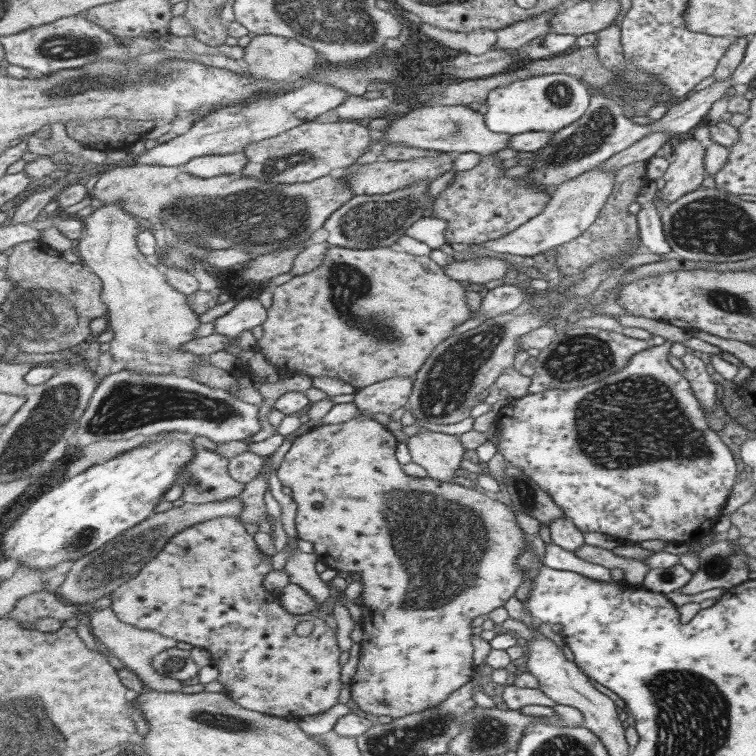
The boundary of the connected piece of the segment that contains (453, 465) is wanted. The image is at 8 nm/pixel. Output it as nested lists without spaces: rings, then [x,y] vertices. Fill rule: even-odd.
[[[422,432],[411,437],[408,446],[413,461],[424,465],[430,477],[452,483],[469,452],[461,436],[444,432]]]

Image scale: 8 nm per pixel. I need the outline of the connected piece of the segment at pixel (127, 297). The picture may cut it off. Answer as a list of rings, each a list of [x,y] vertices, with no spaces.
[[[122,203],[99,204],[99,209],[87,219],[86,235],[79,245],[80,256],[98,276],[102,277],[105,287],[103,299],[110,307],[111,329],[115,333],[110,342],[110,351],[114,362],[123,362],[124,369],[144,374],[176,374],[182,378],[196,379],[202,372],[204,364],[212,363],[212,356],[192,355],[184,351],[184,346],[197,336],[199,328],[204,324],[189,303],[189,296],[176,290],[169,282],[166,269],[158,267],[139,247],[140,222],[130,209]]]

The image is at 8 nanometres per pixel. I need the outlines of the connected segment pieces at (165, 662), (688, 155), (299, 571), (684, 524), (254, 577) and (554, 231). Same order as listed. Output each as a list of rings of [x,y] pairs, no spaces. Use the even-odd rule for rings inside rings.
[[[169,648],[154,657],[153,665],[164,676],[169,676],[180,681],[192,680],[200,674],[201,667],[192,658],[190,650]]]
[[[694,137],[680,142],[671,152],[669,167],[663,175],[666,184],[657,196],[666,201],[661,208],[695,191],[704,178],[705,149]]]
[[[298,549],[287,560],[285,569],[289,573],[291,582],[300,585],[311,594],[319,604],[319,608],[326,610],[326,604],[330,600],[330,585],[320,578],[316,564],[321,558],[317,552],[308,553]]]
[[[664,343],[662,346],[652,346],[634,357],[630,356],[630,361],[624,369],[616,372],[616,375],[604,377],[596,384],[579,386],[576,389],[548,390],[536,395],[530,394],[522,399],[510,399],[498,415],[497,428],[500,429],[501,435],[498,447],[500,453],[504,453],[507,460],[523,468],[523,471],[526,471],[533,478],[533,481],[538,482],[544,491],[550,494],[551,498],[565,510],[567,516],[573,518],[574,522],[586,533],[609,534],[615,538],[623,539],[627,543],[641,543],[643,540],[663,540],[666,543],[698,543],[704,536],[711,534],[714,523],[722,514],[721,510],[739,478],[738,466],[732,457],[732,452],[720,439],[717,432],[709,428],[707,415],[702,411],[688,380],[684,379],[683,374],[669,363],[670,348],[669,343]],[[604,406],[618,406],[618,408],[626,408],[626,410],[604,410]],[[632,454],[636,458],[640,458],[644,464],[632,464]]]
[[[221,516],[195,524],[182,533],[177,534],[165,547],[164,550],[146,567],[140,576],[134,580],[123,584],[118,590],[111,594],[113,603],[111,608],[115,614],[128,624],[144,629],[154,630],[165,636],[176,638],[182,642],[189,642],[194,646],[208,650],[212,654],[214,664],[219,670],[219,682],[223,682],[229,690],[232,700],[236,700],[238,704],[244,705],[249,711],[263,712],[264,714],[280,716],[282,718],[290,718],[292,720],[299,720],[306,716],[321,715],[323,712],[331,711],[336,705],[341,702],[341,694],[343,686],[342,683],[342,664],[340,664],[340,656],[342,656],[342,648],[338,642],[338,630],[328,626],[326,621],[319,618],[315,614],[295,615],[288,612],[288,609],[281,603],[280,593],[270,592],[264,587],[264,580],[266,574],[275,570],[273,558],[271,562],[267,562],[266,555],[260,546],[256,544],[256,538],[247,528],[247,524],[241,521],[240,518],[232,516]],[[309,620],[315,625],[314,631],[309,636],[300,636],[298,634],[298,624]]]
[[[601,162],[601,166],[597,170],[589,170],[579,178],[562,184],[554,192],[553,199],[540,216],[533,218],[523,227],[502,238],[478,246],[477,254],[481,255],[485,249],[488,249],[492,252],[536,257],[561,244],[580,238],[598,220],[603,204],[612,194],[616,170],[607,170],[605,164],[606,162]]]

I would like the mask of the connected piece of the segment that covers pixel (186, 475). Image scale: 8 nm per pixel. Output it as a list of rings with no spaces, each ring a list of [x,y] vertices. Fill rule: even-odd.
[[[200,446],[179,479],[177,485],[184,489],[183,501],[192,504],[208,504],[234,499],[234,497],[242,496],[247,486],[231,475],[231,458]]]

